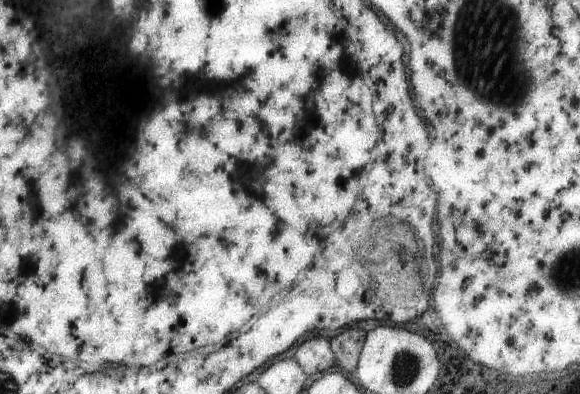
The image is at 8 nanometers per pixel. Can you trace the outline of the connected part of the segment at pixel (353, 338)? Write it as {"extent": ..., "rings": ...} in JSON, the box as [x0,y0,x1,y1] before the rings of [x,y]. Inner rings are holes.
{"extent":[331,328,367,372],"rings":[[[348,328],[342,334],[331,338],[331,346],[336,352],[336,360],[339,361],[338,367],[341,370],[355,372],[366,340],[367,334],[364,334],[364,330],[356,330],[356,328]]]}

